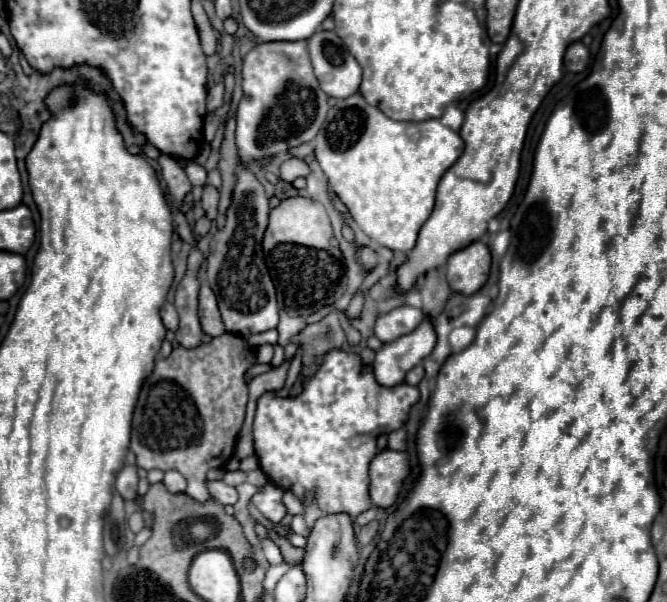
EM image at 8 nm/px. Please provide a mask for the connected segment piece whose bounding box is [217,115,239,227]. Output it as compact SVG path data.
M235 115L227 117L225 121L225 133L223 133L223 143L219 147L219 163L217 169L221 171L223 187L221 187L221 203L219 203L219 217L217 217L217 227L223 227L223 213L231 203L231 191L235 185L235 173L237 173L237 145L235 145Z

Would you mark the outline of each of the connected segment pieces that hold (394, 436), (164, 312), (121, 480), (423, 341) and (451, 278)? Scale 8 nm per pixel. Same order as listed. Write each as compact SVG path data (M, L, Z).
M393 431L389 435L387 447L393 451L405 451L405 431Z
M165 303L165 305L161 307L161 319L163 319L163 325L165 325L167 329L171 329L171 331L177 329L179 317L177 317L177 311L175 311L173 303Z
M123 465L115 479L115 489L121 493L123 499L135 499L137 497L137 467Z
M429 315L423 317L419 327L375 351L373 371L381 385L393 387L403 383L405 373L413 369L435 347L435 325Z
M473 241L447 259L447 281L457 293L477 293L487 281L491 251L483 241Z

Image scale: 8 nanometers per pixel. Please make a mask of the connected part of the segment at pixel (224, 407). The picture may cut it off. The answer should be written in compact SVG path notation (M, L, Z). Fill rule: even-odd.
M223 333L195 349L175 347L167 359L159 359L145 379L133 413L129 449L137 455L137 467L147 471L179 471L189 483L189 495L207 501L207 471L223 467L233 455L247 407L245 373L257 363L257 347L235 333Z

